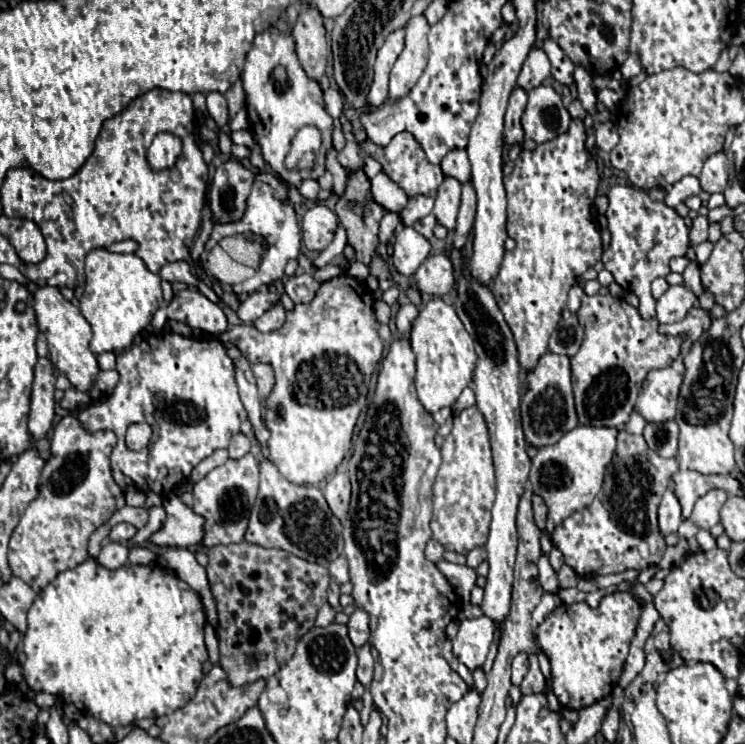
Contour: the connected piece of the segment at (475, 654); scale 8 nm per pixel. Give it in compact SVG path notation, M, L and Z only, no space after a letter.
M480 615L476 619L464 619L460 623L458 635L452 639L454 655L472 671L484 665L492 637L494 637L494 621L490 617Z

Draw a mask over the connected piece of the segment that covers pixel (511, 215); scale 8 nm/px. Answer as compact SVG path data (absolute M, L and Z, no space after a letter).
M572 119L568 133L538 145L534 151L522 149L518 159L514 161L512 175L504 177L504 187L508 193L508 235L516 241L512 251L504 253L502 269L498 277L492 281L490 289L496 297L500 311L504 313L506 323L510 325L516 345L522 373L536 367L536 361L548 351L548 339L556 329L562 309L566 305L566 297L576 279L602 257L602 241L600 231L594 219L594 199L600 183L596 161L584 147L586 131L580 119Z

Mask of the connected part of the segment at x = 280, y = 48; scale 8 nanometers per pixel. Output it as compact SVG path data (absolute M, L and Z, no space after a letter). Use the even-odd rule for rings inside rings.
M278 21L270 31L258 33L250 53L246 55L246 65L242 71L242 85L246 91L246 111L248 111L248 129L254 135L254 141L262 149L264 161L280 173L286 181L290 181L296 189L300 189L300 183L304 179L318 179L326 171L326 153L330 151L328 145L332 145L332 133L328 133L328 113L324 111L324 101L322 101L322 89L316 81L308 79L304 69L300 67L294 51L294 41L286 33L286 23ZM276 65L284 65L288 71L288 87L284 93L278 93L274 87L272 71ZM304 125L314 125L322 133L322 149L316 157L316 167L314 171L288 171L284 165L284 157L290 149L290 139L296 135L296 131Z

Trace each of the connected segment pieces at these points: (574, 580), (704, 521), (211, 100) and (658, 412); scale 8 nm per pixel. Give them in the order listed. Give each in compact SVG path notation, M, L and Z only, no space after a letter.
M562 565L562 569L558 571L558 583L560 583L560 589L576 587L578 585L578 575L568 565Z
M722 489L708 491L694 505L694 511L692 511L692 517L690 519L700 529L712 529L716 523L720 523L720 509L722 509L722 505L724 505L726 499L728 499L728 493L722 491Z
M208 93L206 95L206 103L208 103L208 113L216 121L216 125L224 127L228 123L228 105L226 105L224 95Z
M680 353L680 357L674 360L674 363L666 369L654 369L648 373L648 377L644 379L642 383L642 389L640 389L640 395L638 395L638 411L644 415L646 421L652 421L652 423L660 423L660 421L668 421L668 419L674 419L676 415L676 401L678 401L678 395L680 395L680 381L684 379L685 366L683 358Z

